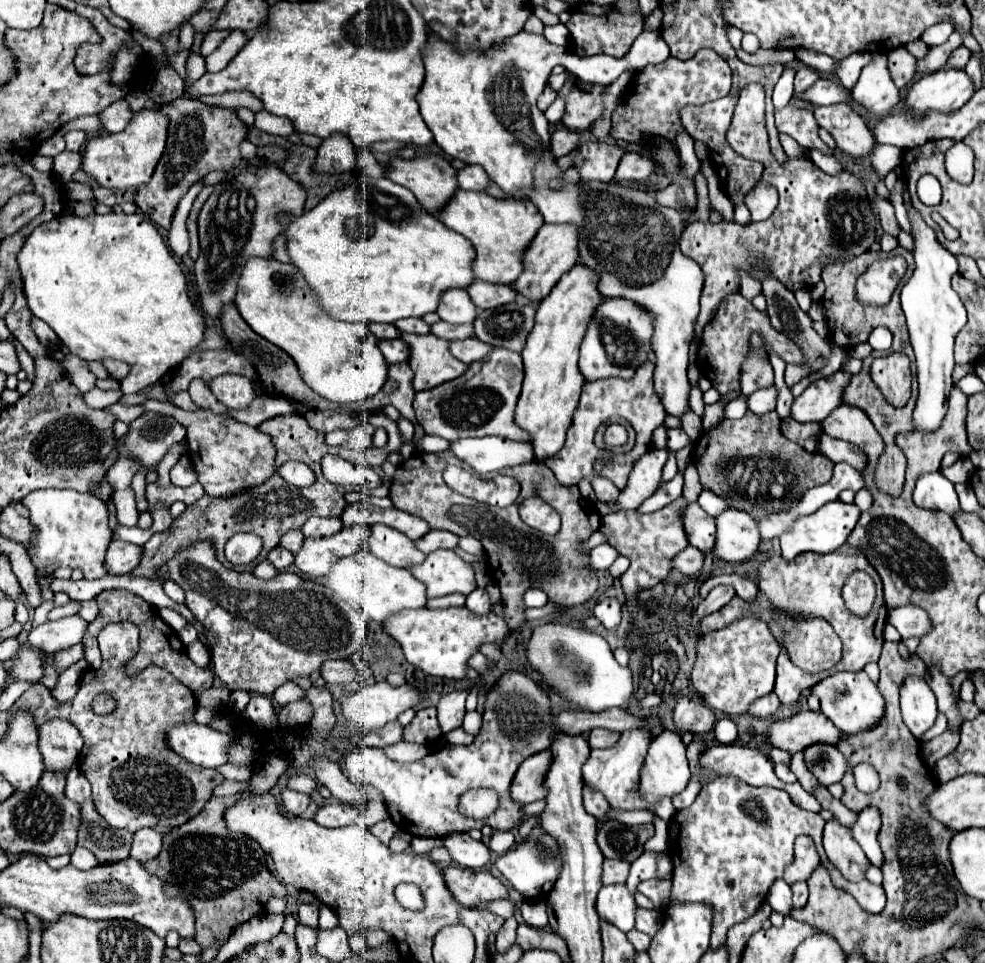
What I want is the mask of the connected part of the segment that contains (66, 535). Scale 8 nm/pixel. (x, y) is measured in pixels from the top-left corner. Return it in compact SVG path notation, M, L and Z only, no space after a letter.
M34 490L22 504L30 510L30 520L36 526L34 546L30 550L32 564L40 568L82 568L84 578L106 576L104 556L112 540L112 530L108 528L106 504L92 494L82 494L76 490Z

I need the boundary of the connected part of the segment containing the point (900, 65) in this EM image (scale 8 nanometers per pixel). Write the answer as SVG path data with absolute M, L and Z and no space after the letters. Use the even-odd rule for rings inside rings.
M900 46L888 52L888 68L894 84L898 88L906 88L916 76L916 58L904 46Z

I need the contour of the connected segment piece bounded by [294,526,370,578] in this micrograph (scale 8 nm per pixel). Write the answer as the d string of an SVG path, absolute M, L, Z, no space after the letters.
M354 526L354 528L342 528L334 536L326 538L306 538L302 550L296 554L296 566L312 576L322 578L326 576L332 566L346 556L352 556L366 548L366 540L370 534L370 526Z

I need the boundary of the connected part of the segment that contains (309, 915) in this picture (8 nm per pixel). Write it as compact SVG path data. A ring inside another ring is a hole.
M299 904L298 918L302 924L306 924L310 928L318 928L318 916L320 916L320 910L316 905Z

